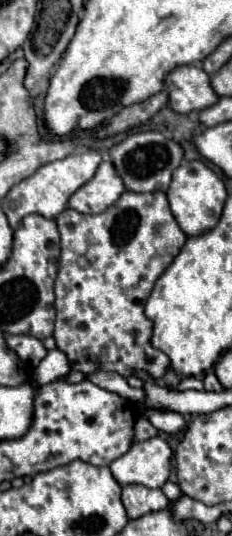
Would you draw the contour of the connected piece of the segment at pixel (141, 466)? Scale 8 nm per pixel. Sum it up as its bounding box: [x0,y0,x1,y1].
[109,436,171,488]

